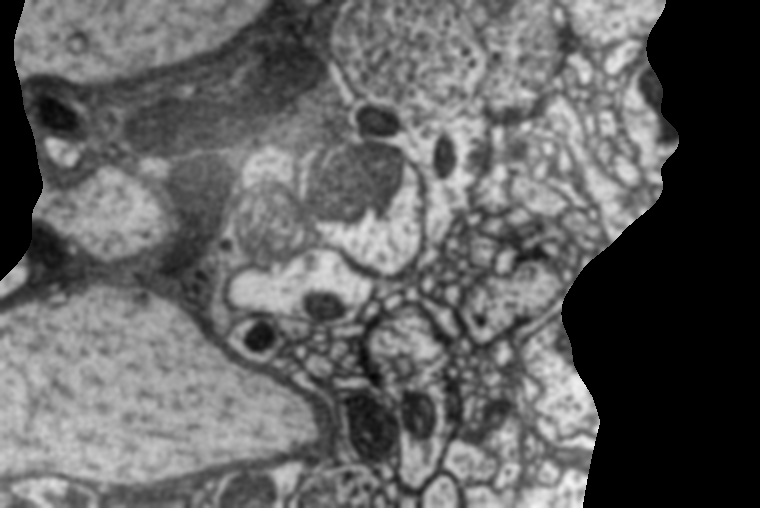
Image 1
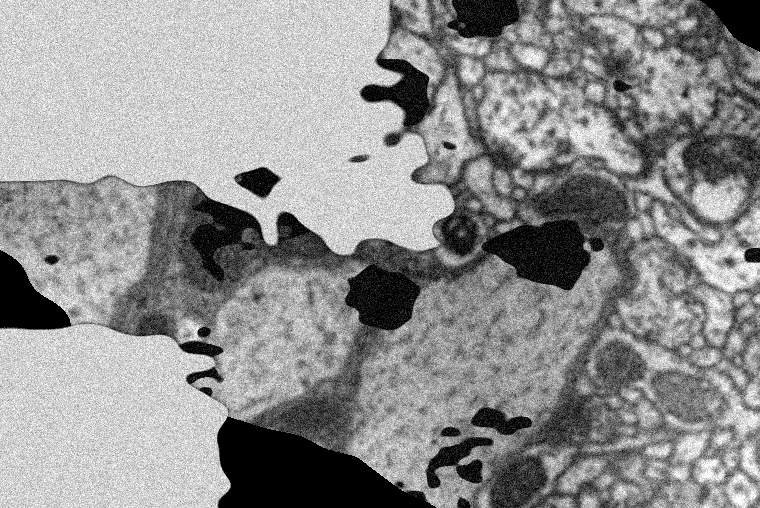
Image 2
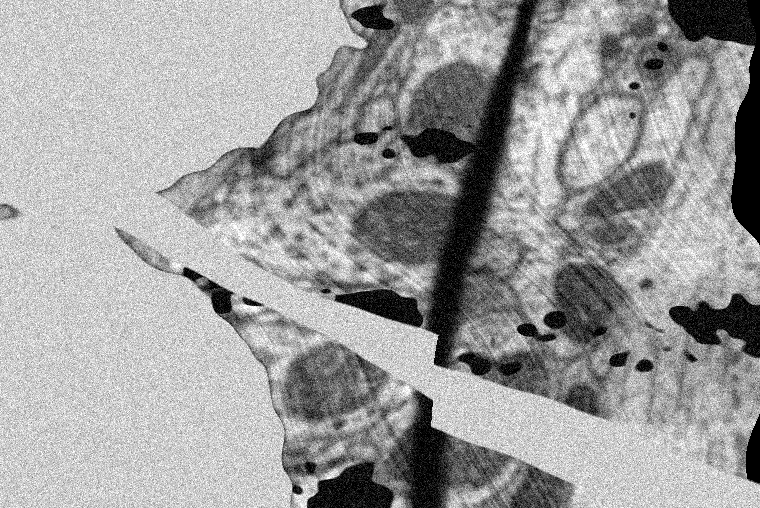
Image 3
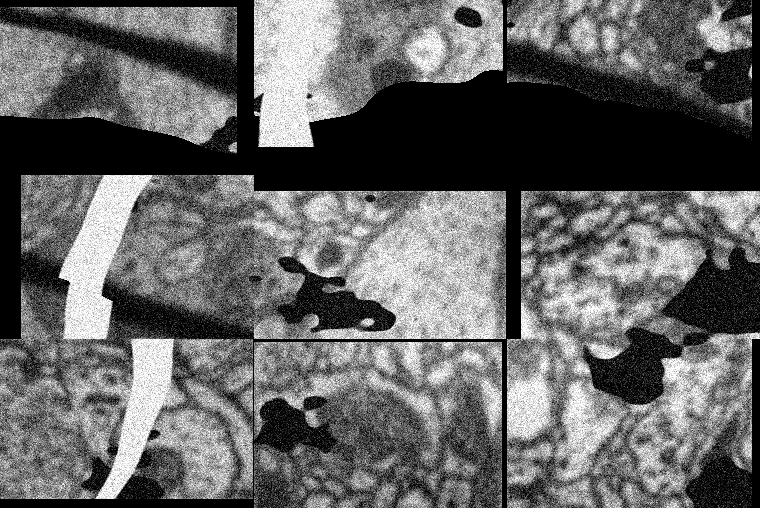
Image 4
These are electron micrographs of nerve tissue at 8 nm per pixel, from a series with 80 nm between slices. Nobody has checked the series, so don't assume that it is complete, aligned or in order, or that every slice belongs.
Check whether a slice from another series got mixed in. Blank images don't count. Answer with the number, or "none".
3

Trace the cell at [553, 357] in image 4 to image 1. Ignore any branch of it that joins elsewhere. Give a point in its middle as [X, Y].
[440, 506]

